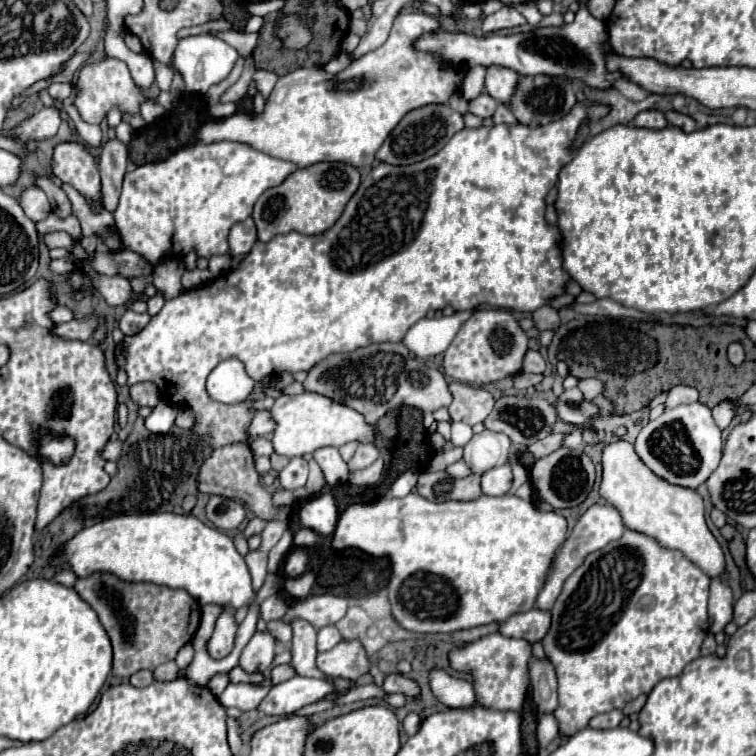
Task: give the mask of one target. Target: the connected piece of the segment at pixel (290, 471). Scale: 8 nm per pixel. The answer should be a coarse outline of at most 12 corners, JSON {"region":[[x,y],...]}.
{"region":[[293,457],[279,473],[281,487],[297,489],[309,475],[307,461]]}

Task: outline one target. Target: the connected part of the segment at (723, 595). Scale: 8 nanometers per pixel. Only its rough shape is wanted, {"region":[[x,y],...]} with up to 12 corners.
{"region":[[711,579],[709,631],[733,621],[733,595],[725,581]]}

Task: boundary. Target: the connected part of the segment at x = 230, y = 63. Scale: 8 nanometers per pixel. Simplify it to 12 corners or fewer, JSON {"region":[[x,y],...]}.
{"region":[[213,35],[179,39],[173,63],[205,95],[239,53]]}

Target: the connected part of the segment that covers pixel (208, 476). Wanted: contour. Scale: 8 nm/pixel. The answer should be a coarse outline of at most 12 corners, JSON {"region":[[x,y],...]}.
{"region":[[247,443],[215,449],[201,465],[203,493],[247,503],[265,521],[275,509]]}

